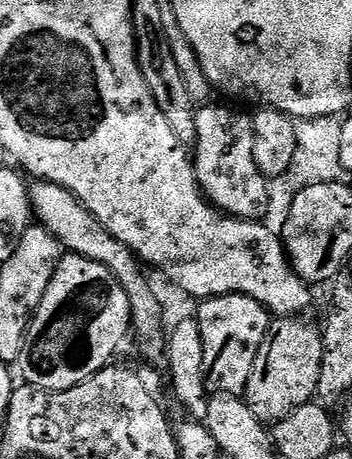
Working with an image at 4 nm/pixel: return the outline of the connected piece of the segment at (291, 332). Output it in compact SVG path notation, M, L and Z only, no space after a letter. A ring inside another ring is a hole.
M304 316L276 318L258 350L249 385L243 394L244 403L262 423L274 425L301 405L314 400L319 390L322 364L322 328Z

